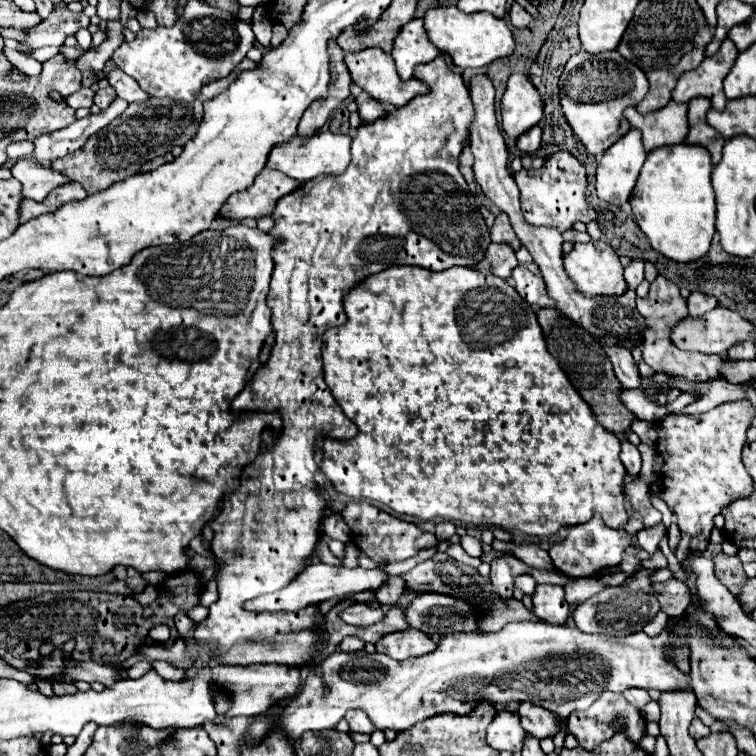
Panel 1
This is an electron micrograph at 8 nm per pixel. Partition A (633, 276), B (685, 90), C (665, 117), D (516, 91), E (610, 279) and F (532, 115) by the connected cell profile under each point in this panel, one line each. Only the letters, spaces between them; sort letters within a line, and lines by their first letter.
A
B
C
D F
E

